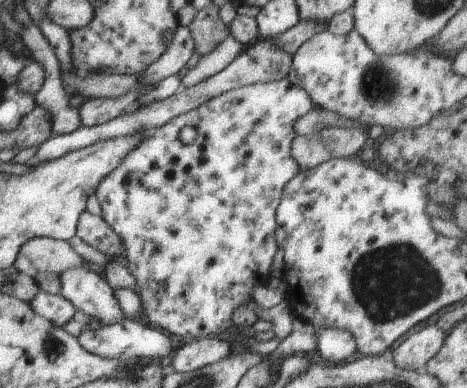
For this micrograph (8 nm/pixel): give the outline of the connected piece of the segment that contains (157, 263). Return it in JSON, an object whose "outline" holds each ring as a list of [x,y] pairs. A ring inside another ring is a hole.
{"outline":[[[287,76],[277,81],[254,83],[226,91],[202,103],[198,108],[174,117],[161,127],[144,132],[141,143],[127,153],[126,158],[123,158],[123,161],[102,179],[95,194],[102,207],[102,218],[116,231],[116,234],[122,237],[125,244],[123,257],[128,261],[126,267],[136,279],[134,291],[142,299],[144,315],[148,316],[150,326],[166,330],[174,336],[181,336],[184,342],[231,330],[233,310],[242,305],[247,306],[247,300],[252,299],[253,288],[260,283],[267,283],[270,279],[270,266],[276,250],[279,249],[275,235],[276,211],[283,198],[284,187],[300,173],[299,164],[291,155],[291,142],[296,136],[293,124],[297,118],[308,114],[313,108],[310,95],[303,88],[294,86]],[[184,126],[193,126],[198,132],[195,142],[188,146],[180,140],[180,132]]]}

